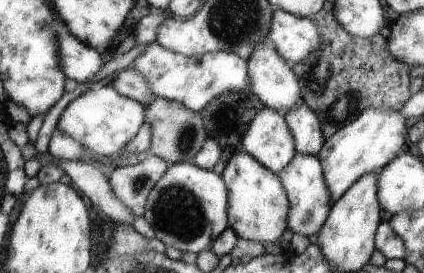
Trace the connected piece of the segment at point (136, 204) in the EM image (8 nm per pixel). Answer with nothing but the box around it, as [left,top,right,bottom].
[109,153,171,217]

